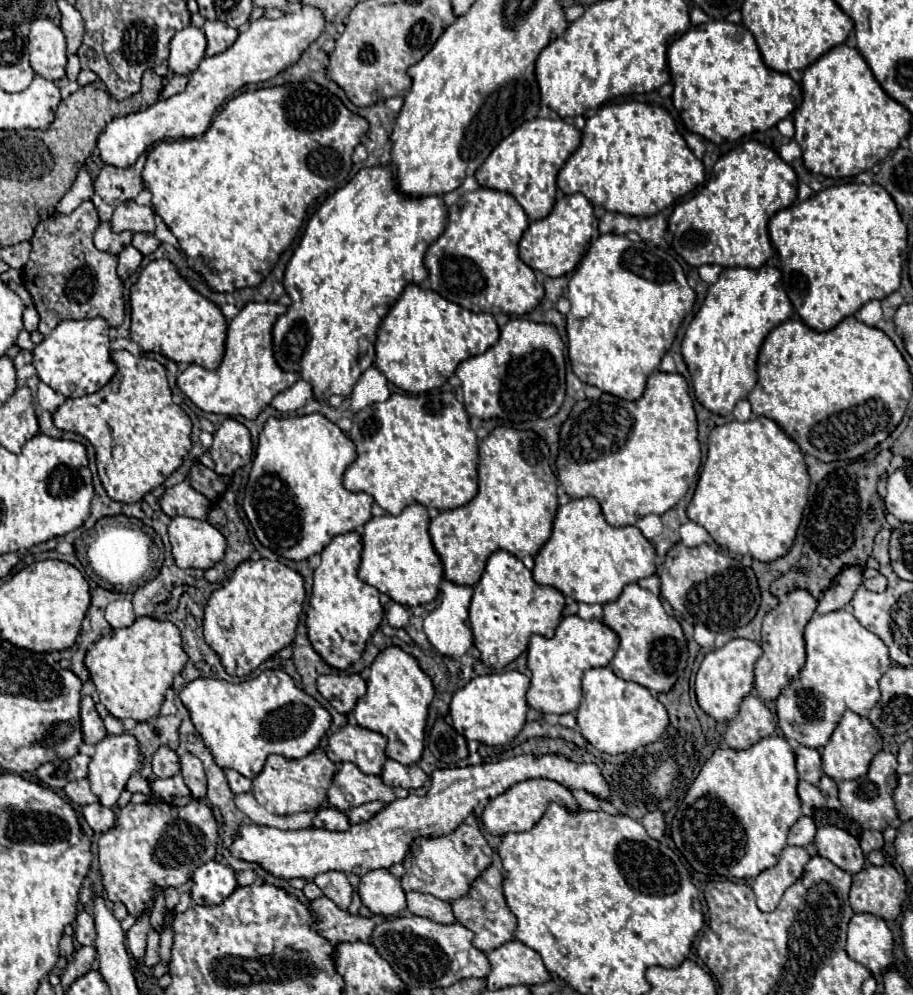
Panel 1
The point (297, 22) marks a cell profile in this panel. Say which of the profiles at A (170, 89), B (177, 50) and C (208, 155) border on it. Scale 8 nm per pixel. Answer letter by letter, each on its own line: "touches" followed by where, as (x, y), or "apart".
A: touches (177, 93)
B: touches (198, 66)
C: touches (208, 126)

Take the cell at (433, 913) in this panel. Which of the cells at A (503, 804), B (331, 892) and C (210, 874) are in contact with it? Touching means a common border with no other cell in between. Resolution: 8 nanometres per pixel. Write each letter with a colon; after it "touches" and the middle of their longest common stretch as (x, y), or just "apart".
A: apart
B: apart
C: apart

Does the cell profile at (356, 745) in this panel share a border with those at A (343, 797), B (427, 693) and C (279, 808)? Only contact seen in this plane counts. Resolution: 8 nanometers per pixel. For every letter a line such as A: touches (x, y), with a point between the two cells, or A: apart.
A: touches (359, 768)
B: touches (378, 733)
C: touches (330, 759)

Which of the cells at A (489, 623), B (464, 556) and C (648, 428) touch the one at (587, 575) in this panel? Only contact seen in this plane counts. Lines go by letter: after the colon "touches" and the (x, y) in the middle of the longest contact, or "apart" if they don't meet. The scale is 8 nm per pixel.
A: touches (546, 585)
B: touches (551, 531)
C: touches (602, 512)

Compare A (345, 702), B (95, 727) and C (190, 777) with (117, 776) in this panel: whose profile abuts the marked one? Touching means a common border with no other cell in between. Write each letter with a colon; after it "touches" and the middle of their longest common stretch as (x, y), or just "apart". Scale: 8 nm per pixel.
A: apart
B: touches (101, 739)
C: apart

